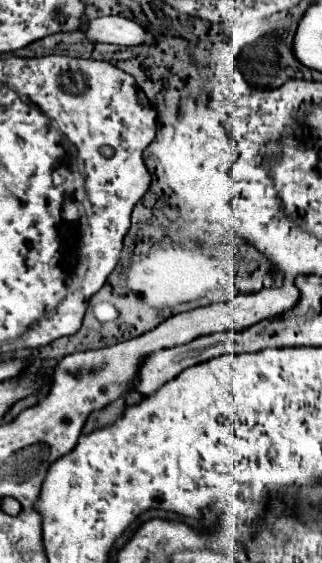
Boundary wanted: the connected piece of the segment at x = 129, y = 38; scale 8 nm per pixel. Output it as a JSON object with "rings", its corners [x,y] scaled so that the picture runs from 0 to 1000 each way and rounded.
{"rings":[[[320,28],[276,39],[276,57],[264,64],[283,75],[332,75],[332,78],[370,78],[370,82],[481,82],[488,71],[469,57],[457,57],[444,46],[432,46],[413,36],[394,36],[382,28]]]}

